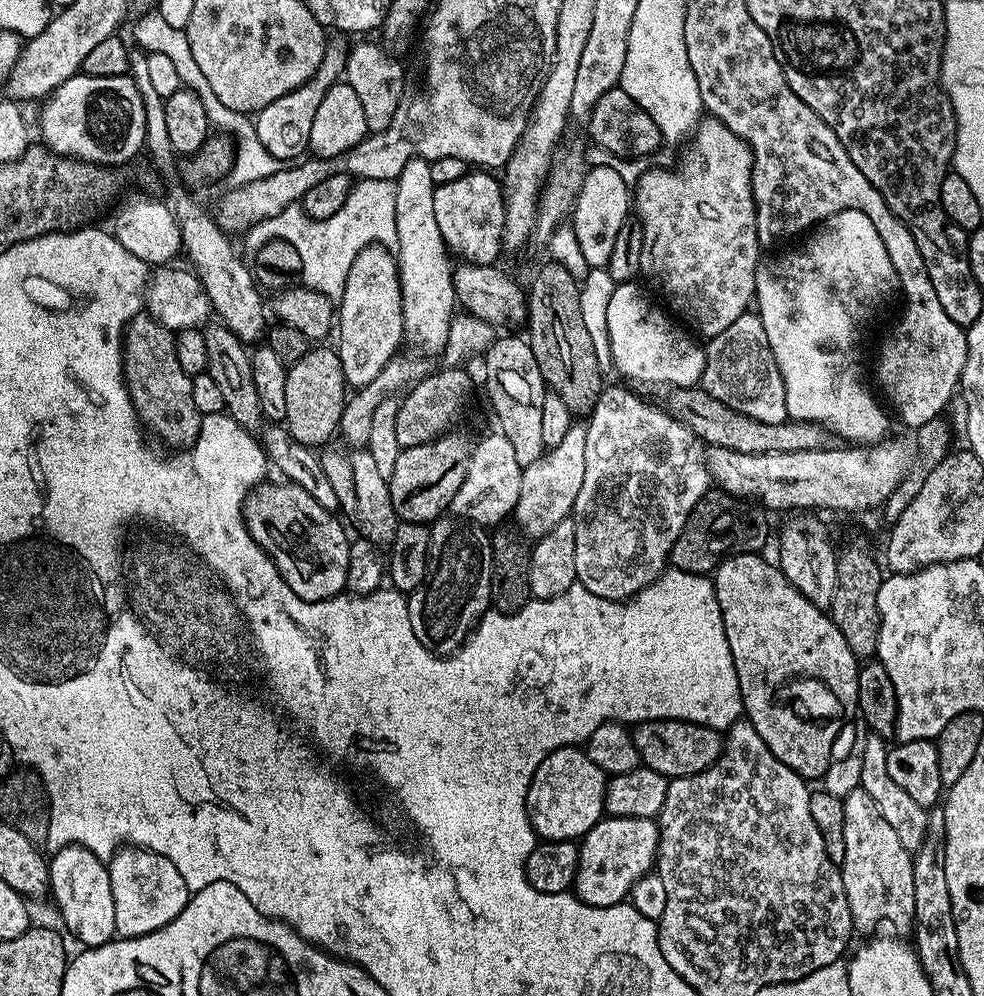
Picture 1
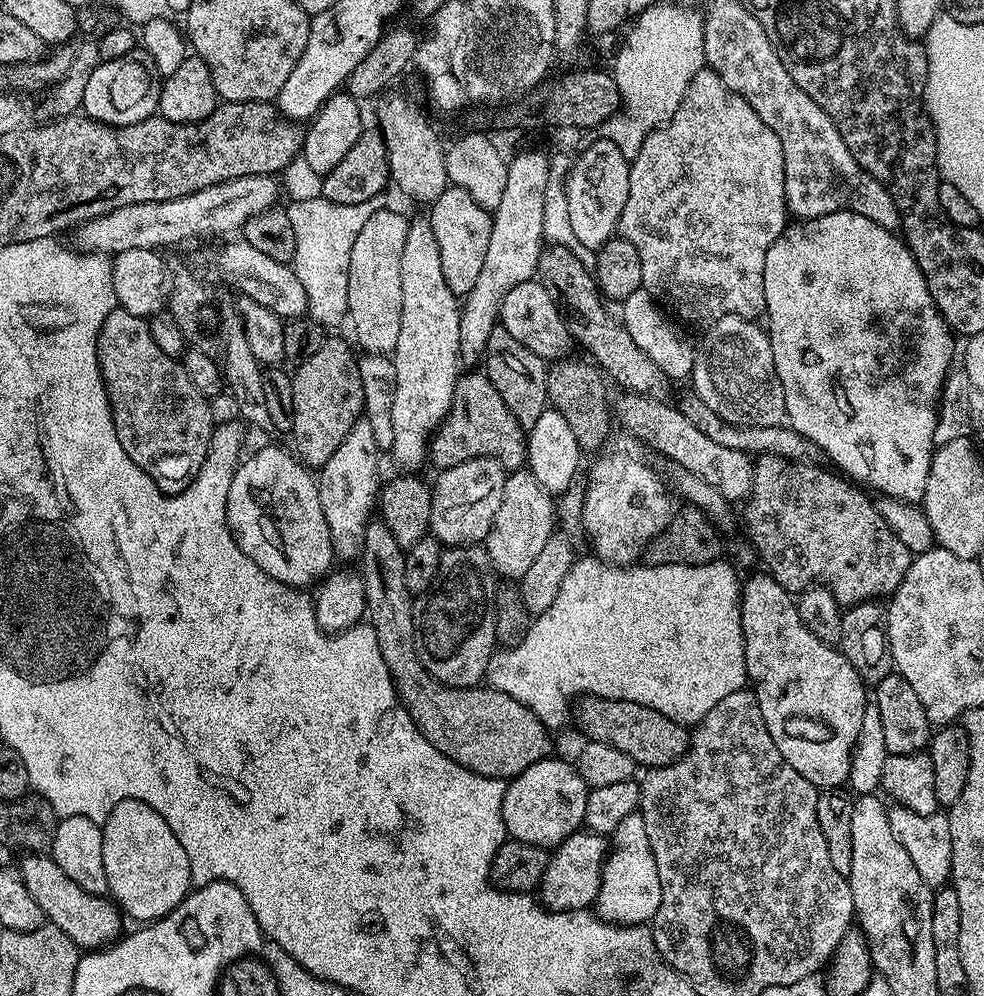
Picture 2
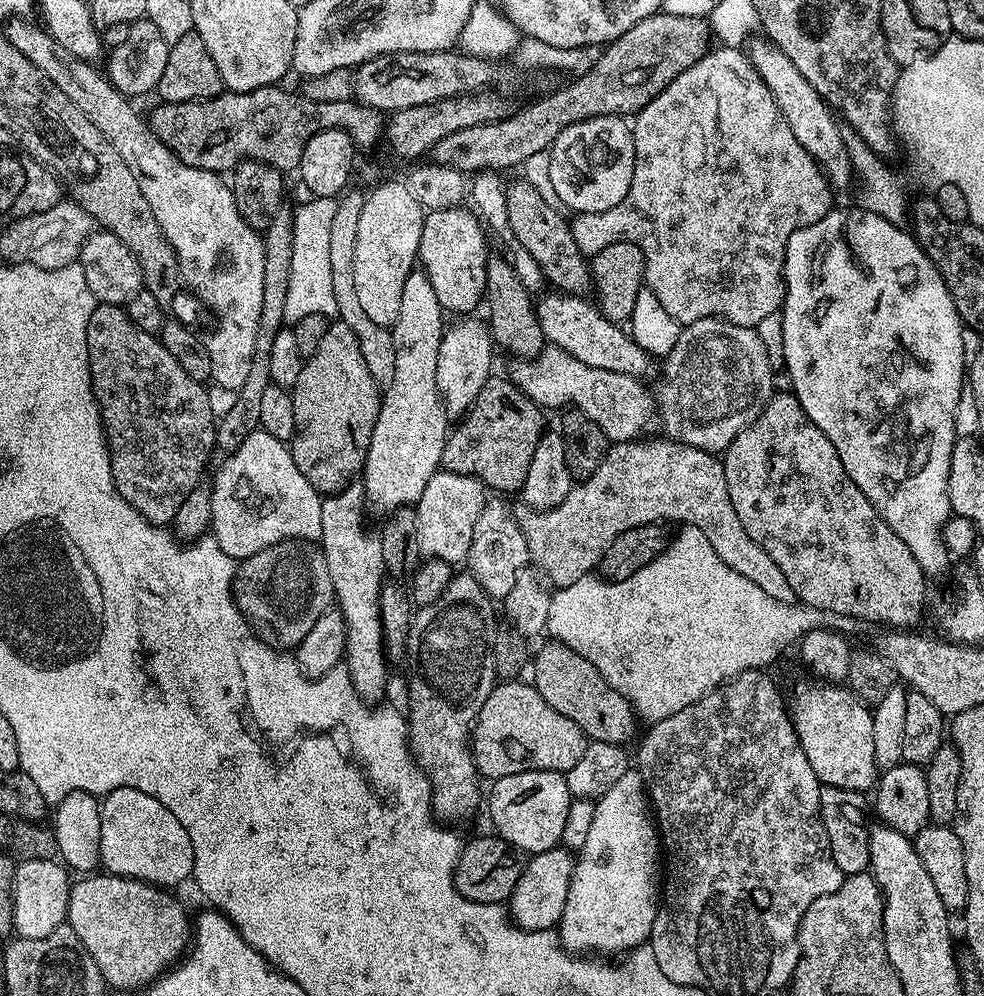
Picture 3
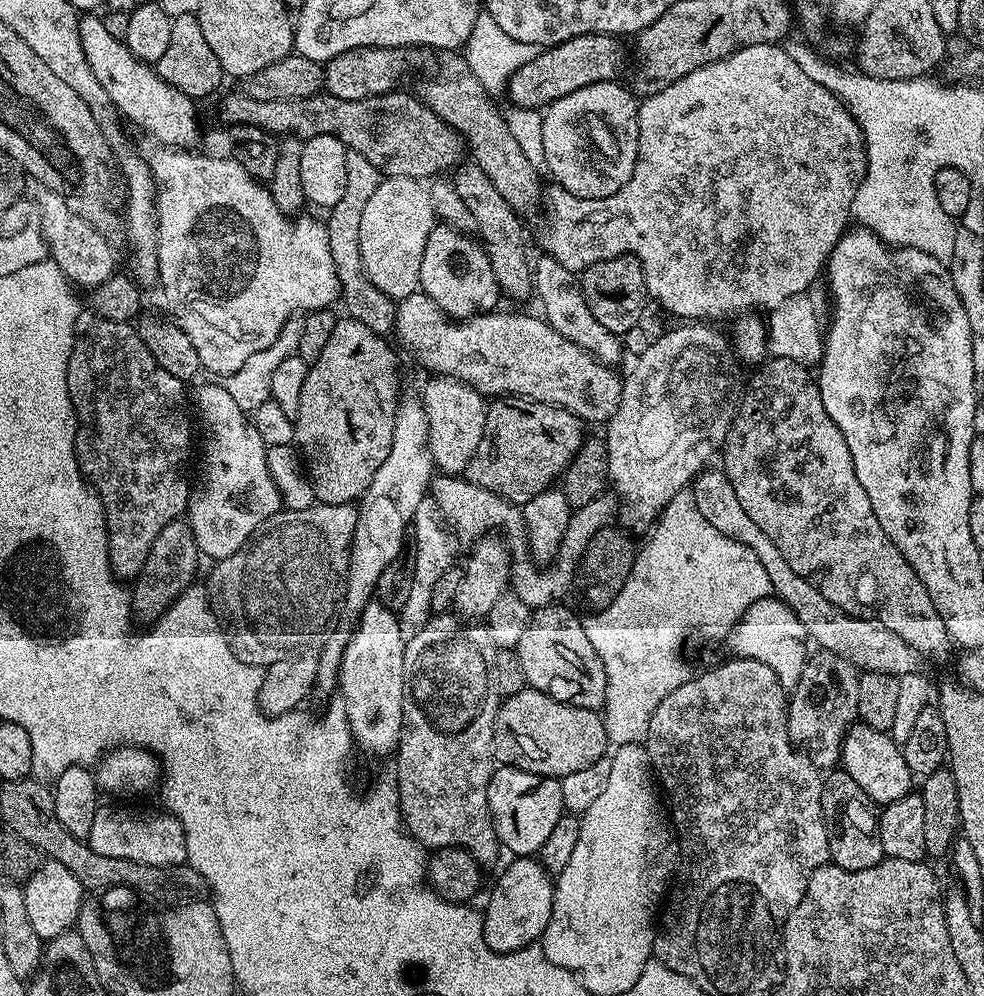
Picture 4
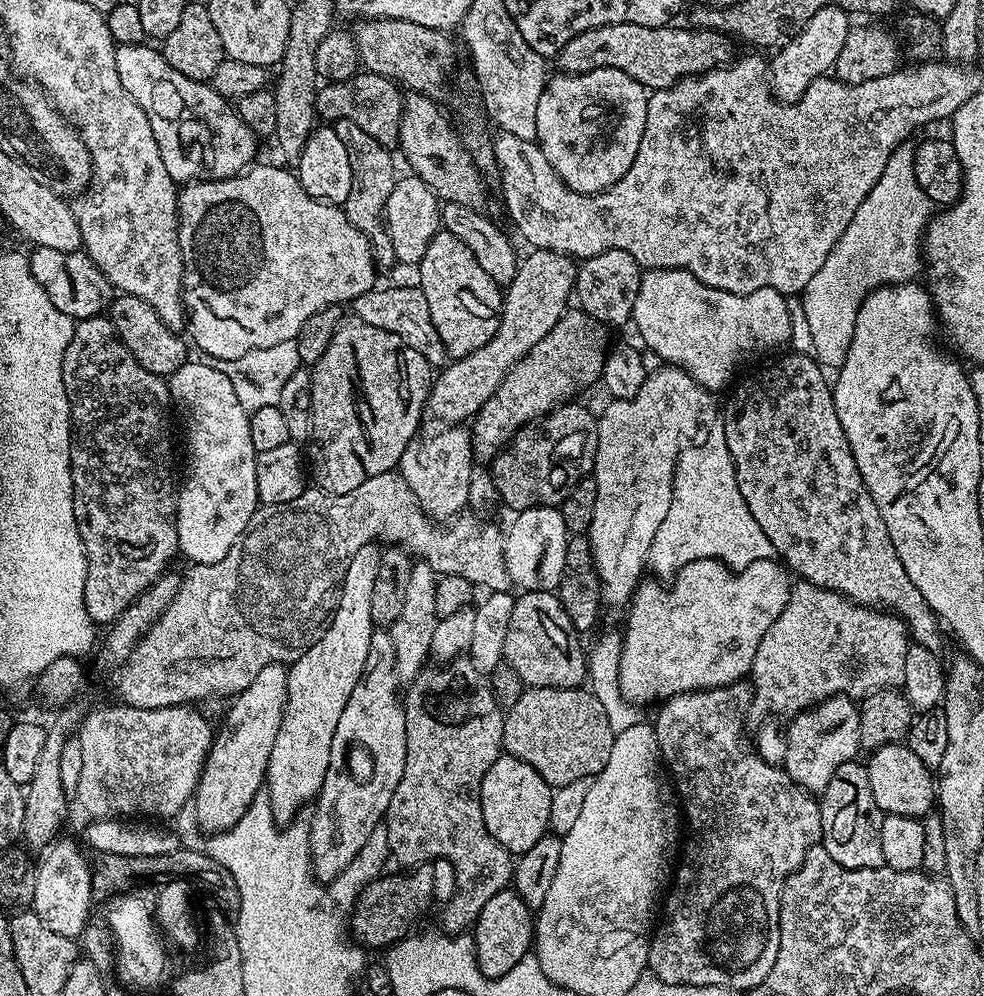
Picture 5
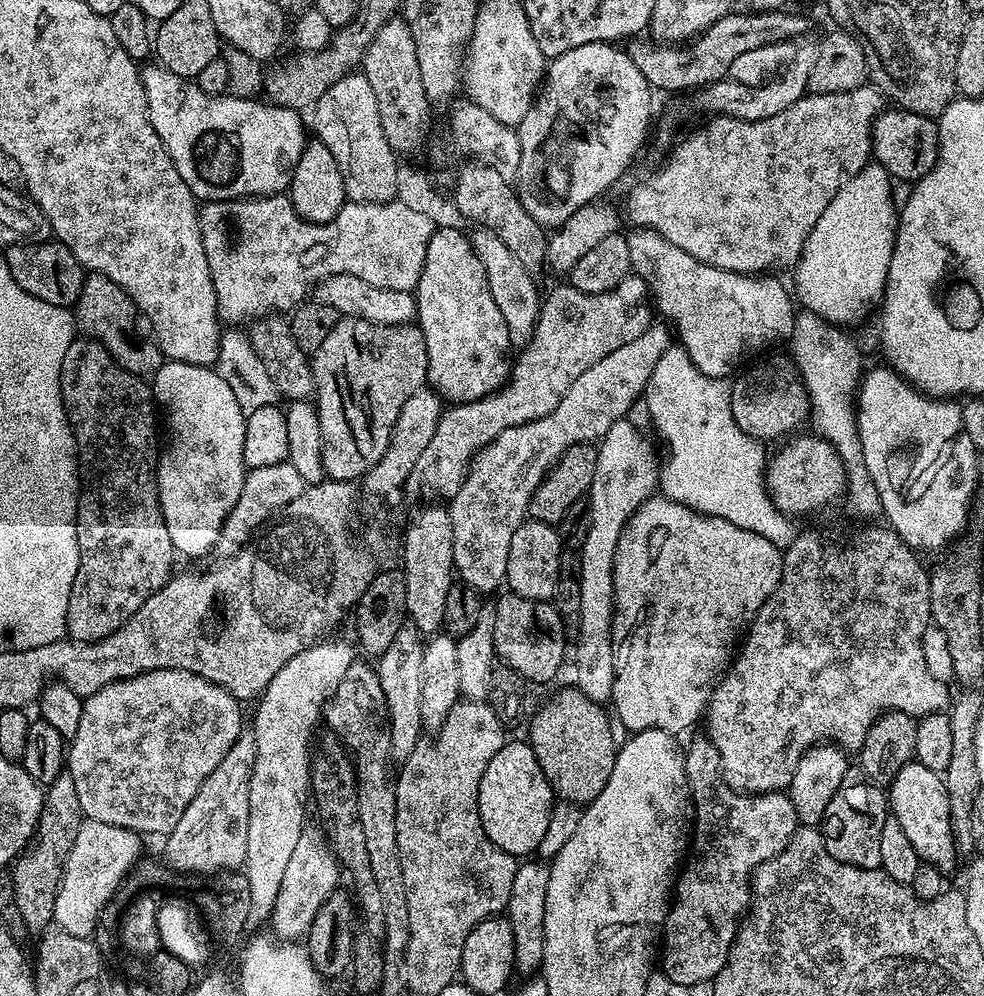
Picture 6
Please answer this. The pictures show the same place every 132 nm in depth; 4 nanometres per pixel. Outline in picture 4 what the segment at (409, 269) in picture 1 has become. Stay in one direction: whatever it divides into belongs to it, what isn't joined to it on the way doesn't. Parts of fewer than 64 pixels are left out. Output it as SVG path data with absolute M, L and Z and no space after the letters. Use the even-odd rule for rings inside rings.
M401 399L396 408L390 454L386 454L386 462L378 466L378 474L374 474L358 504L342 601L343 611L348 611L352 618L359 617L361 610L373 599L378 578L382 578L382 570L386 570L386 566L390 566L390 562L394 562L394 558L398 558L398 554L404 551L404 536L406 540L406 533L418 506L429 495L433 475L434 465L428 449L428 419L424 405L419 399Z

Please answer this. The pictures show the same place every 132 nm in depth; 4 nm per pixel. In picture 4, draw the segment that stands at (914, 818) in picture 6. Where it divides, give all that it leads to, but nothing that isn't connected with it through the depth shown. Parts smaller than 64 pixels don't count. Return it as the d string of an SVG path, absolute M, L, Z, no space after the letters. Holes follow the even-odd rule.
M862 723L849 728L840 747L840 764L843 771L848 772L858 786L862 786L873 805L893 804L913 791L914 777L910 766L906 766L903 747L895 744L888 732L879 732Z

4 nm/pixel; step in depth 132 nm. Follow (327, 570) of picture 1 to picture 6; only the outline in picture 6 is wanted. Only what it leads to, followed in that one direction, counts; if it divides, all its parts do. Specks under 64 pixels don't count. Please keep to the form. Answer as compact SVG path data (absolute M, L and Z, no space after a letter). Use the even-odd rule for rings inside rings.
M165 359L164 365L151 377L150 387L163 419L164 416L168 419L168 436L166 432L166 443L156 463L156 485L162 518L166 518L170 542L181 557L204 556L215 549L227 516L242 493L246 473L242 454L242 442L246 438L246 414L238 406L234 390L226 386L226 378L218 375L212 366Z

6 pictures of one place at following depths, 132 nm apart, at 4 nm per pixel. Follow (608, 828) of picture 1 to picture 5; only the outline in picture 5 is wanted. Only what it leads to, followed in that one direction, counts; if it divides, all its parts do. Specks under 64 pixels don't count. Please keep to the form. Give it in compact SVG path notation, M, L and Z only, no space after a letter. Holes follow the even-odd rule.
M514 890L494 894L494 898L490 898L486 906L482 906L482 914L478 914L471 938L482 974L497 980L502 974L514 970L514 966L518 966L518 962L529 955L534 944L533 909L528 908Z

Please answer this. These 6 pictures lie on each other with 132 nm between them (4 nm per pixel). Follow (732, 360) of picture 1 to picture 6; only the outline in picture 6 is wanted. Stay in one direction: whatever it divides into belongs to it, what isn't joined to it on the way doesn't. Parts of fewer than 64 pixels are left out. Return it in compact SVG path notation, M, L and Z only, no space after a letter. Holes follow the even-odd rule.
M629 420L614 422L599 441L596 453L598 466L594 470L591 489L586 497L592 521L586 534L586 542L578 549L580 554L580 581L582 582L582 618L580 629L574 638L576 644L576 680L574 687L596 704L607 705L614 690L614 650L612 649L612 615L614 614L614 554L630 518L646 501L652 499L658 488L661 465L656 464L656 452L645 433Z

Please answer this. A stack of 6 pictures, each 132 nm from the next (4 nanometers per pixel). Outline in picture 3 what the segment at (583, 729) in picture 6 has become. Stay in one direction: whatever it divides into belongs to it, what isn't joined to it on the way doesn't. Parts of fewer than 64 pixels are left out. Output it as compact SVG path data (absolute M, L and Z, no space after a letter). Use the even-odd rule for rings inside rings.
M514 679L497 683L472 726L472 761L481 777L489 776L492 782L523 772L567 774L590 742L566 714L558 714L554 706L545 702L535 686L520 683L524 682Z

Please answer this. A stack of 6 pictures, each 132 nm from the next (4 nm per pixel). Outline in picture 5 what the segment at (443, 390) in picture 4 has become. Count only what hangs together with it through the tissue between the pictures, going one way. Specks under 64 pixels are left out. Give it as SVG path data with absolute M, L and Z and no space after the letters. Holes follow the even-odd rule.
M436 426L433 432L421 431L409 442L398 471L420 503L420 509L433 521L444 522L467 509L464 507L472 492L472 464L474 453L469 429L464 426Z

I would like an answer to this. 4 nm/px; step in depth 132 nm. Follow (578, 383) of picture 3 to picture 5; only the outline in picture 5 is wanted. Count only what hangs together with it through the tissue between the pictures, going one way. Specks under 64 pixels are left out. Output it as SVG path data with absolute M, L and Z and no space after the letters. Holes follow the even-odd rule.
M377 286L372 291L363 292L357 296L351 301L350 308L358 318L362 318L362 322L370 322L370 326L378 326L378 330L398 334L398 338L402 338L406 346L414 346L414 350L418 350L418 354L422 354L422 358L426 358L428 364L440 366L445 363L444 343L442 338L438 338L438 330L434 330L434 322L430 318L430 306L426 306L426 294L422 294L420 287L383 288L383 286Z

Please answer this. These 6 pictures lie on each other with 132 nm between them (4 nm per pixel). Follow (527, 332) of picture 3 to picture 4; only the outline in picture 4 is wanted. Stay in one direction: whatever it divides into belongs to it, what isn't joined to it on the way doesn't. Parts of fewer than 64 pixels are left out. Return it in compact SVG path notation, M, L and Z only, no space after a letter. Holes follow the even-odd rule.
M464 162L455 169L450 183L458 190L458 194L466 202L470 214L474 214L474 222L479 232L478 240L484 253L490 258L490 266L494 270L494 278L498 282L501 293L512 300L524 300L533 295L533 265L528 262L528 248L524 245L524 228L520 225L521 213L515 212L494 190L494 182L482 174L482 170L474 162Z

